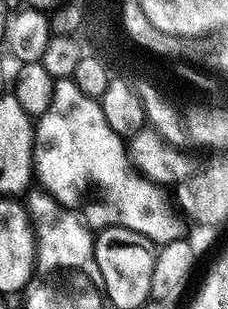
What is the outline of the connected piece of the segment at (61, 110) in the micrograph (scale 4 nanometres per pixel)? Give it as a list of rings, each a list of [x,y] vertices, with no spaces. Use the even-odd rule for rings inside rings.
[[[72,78],[56,80],[54,95],[50,97],[50,107],[35,120],[32,165],[35,182],[64,207],[79,208],[79,203],[88,194],[92,194],[92,200],[88,203],[88,215],[86,214],[89,224],[100,223],[101,228],[117,226],[134,229],[145,235],[153,245],[163,245],[185,238],[185,216],[174,206],[169,192],[167,195],[164,192],[167,190],[161,184],[152,183],[133,167],[131,159],[128,158],[125,140],[118,133],[114,133],[110,125],[106,125],[106,117],[99,102],[86,97],[86,93],[78,89]]]

